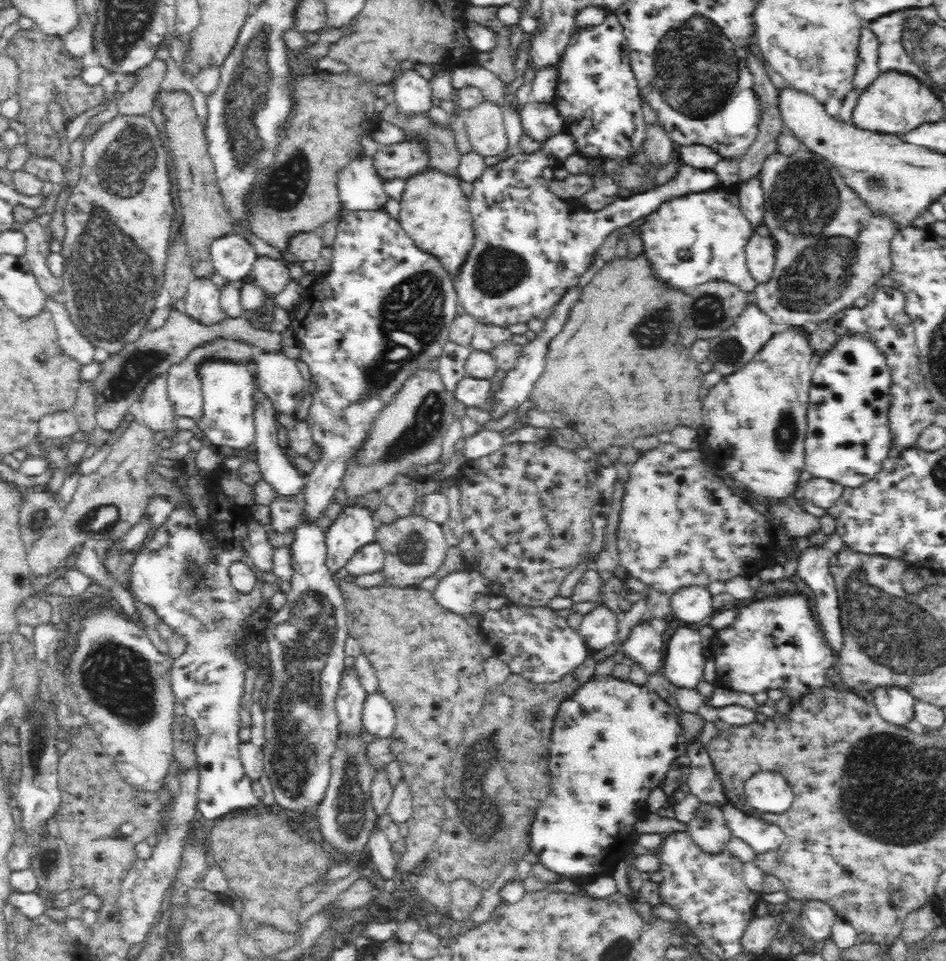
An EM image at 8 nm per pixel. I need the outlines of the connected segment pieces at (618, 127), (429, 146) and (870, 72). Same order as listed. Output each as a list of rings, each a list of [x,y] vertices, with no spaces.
[[[610,11],[600,24],[573,29],[556,65],[559,81],[553,102],[564,117],[563,130],[576,139],[578,152],[588,158],[629,160],[644,146],[647,134],[642,96],[631,70],[629,48],[618,15]]]
[[[388,102],[381,118],[398,126],[404,132],[406,142],[417,142],[425,146],[429,164],[444,171],[444,173],[457,174],[460,160],[460,151],[456,146],[453,132],[450,131],[448,121],[444,124],[436,122],[426,111],[417,113],[404,113],[398,103]]]
[[[862,26],[858,46],[858,68],[854,78],[854,86],[858,90],[866,88],[870,82],[878,78],[878,74],[882,74],[879,70],[878,46],[880,46],[878,36],[868,26]]]

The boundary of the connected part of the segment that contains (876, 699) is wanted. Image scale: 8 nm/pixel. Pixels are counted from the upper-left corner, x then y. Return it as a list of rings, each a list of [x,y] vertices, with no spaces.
[[[876,685],[870,690],[870,698],[880,716],[905,728],[913,715],[915,696],[900,685]]]

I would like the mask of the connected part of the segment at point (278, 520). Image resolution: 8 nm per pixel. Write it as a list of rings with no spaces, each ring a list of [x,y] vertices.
[[[298,491],[293,495],[279,494],[269,504],[272,522],[270,529],[284,534],[286,529],[296,527],[301,522],[304,512],[305,493]]]

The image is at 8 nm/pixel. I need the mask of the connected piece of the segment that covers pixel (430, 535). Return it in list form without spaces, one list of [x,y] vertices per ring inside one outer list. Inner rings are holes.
[[[422,515],[400,517],[389,526],[379,523],[374,541],[382,544],[387,555],[381,570],[385,578],[384,583],[396,587],[418,586],[426,578],[434,576],[445,560],[447,540],[441,524]]]

